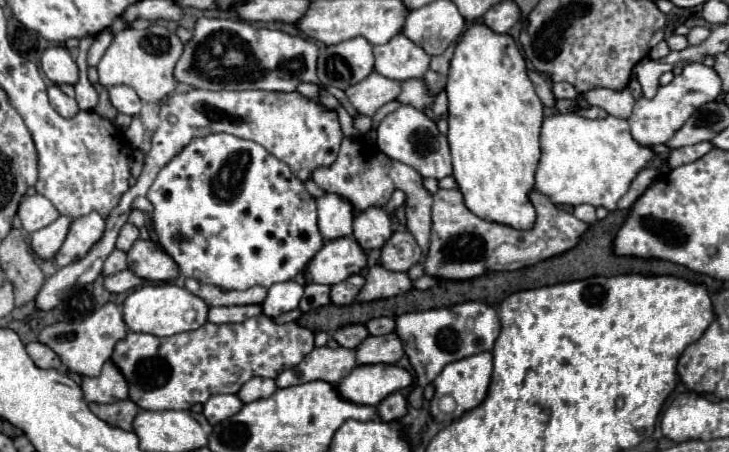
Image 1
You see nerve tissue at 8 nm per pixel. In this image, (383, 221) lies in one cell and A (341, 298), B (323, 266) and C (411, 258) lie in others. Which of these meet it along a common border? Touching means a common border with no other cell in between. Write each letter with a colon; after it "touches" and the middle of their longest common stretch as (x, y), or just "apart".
A: apart
B: touches (358, 244)
C: touches (387, 240)

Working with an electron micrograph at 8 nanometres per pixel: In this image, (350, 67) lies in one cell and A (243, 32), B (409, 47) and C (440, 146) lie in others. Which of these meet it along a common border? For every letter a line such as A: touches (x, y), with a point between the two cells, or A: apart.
A: touches (315, 67)
B: touches (373, 57)
C: apart

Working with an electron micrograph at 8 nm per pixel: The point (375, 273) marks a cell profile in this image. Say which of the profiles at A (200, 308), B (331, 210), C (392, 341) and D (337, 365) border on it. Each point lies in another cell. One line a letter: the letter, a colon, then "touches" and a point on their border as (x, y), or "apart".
A: apart
B: apart
C: apart
D: apart

